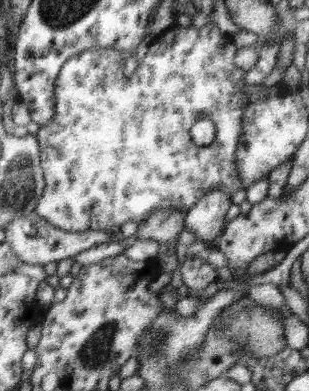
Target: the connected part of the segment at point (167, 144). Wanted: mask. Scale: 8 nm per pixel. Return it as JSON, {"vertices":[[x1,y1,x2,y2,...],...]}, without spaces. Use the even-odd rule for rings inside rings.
{"vertices":[[208,21,203,28,182,28,173,24,154,40,147,41,141,51,138,67,129,78,123,73,125,58,128,54,119,51,119,49,113,49,113,47,111,49,89,48,67,59,55,82,55,111,53,111,53,117,47,123,41,125,36,134,40,152,40,167,44,176,44,190,37,206,34,208,34,213,41,218,45,218,47,222,53,224,52,226,67,233,83,233,85,230,113,233,119,231,125,222,132,220,139,223,148,213,159,210,159,208,181,210,181,212,186,213,205,194,209,194,213,190,219,190,229,197,233,196,235,192,243,190,243,183,239,181,239,171,237,171,233,160,235,160,235,152,237,152,237,146,239,146,239,138,243,134,243,114,245,114,245,108,251,102,251,97,244,92,245,87,248,86,243,80,245,71,237,68,233,63,237,50,237,46,232,42,232,37,223,34,217,28,217,24],[203,118,209,118,214,122,216,133,211,144,198,147,191,139,190,128,193,128,193,124]]}

